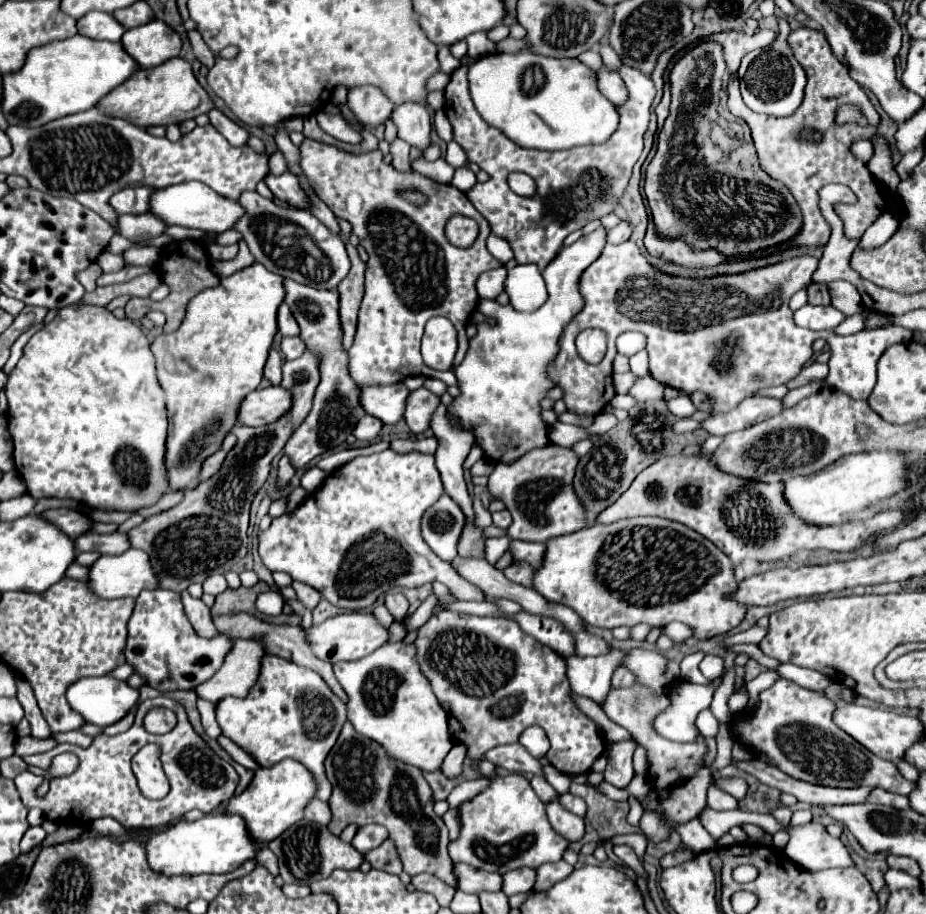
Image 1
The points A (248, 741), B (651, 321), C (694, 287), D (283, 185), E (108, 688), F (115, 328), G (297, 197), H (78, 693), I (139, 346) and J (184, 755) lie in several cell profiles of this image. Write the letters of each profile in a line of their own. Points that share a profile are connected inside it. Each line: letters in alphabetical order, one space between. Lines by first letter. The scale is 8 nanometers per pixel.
A
B C
D G
E H
F I
J

